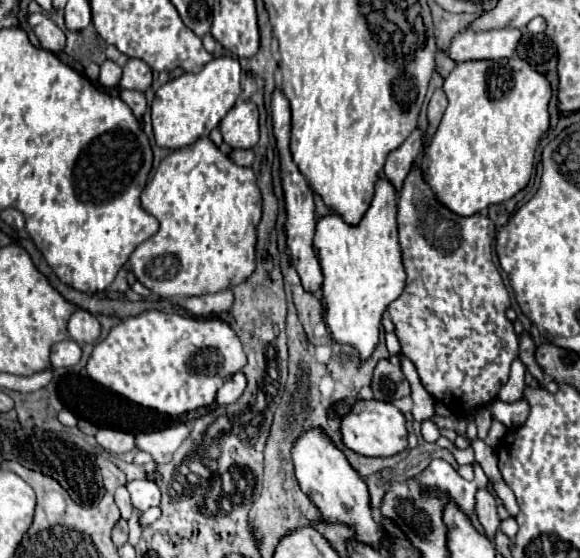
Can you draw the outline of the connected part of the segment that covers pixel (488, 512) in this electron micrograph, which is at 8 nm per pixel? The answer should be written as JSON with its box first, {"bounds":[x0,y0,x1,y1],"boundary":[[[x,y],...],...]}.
{"bounds":[475,489,499,541],"boundary":[[[479,489],[477,495],[475,495],[477,503],[475,503],[475,513],[479,517],[479,523],[485,531],[485,537],[489,541],[495,539],[495,533],[499,531],[499,517],[497,517],[497,507],[495,507],[495,497],[485,491],[485,489]]]}

